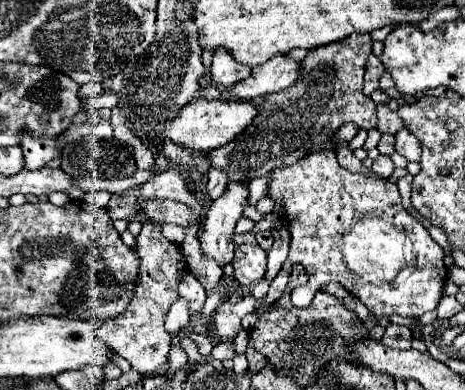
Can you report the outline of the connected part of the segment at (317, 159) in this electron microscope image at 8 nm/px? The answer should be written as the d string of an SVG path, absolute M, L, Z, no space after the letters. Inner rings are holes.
M321 150L321 152L303 156L303 160L297 160L291 168L275 168L273 180L269 184L269 196L273 200L281 202L283 214L287 220L287 228L289 228L289 236L291 236L287 262L283 264L277 278L273 280L269 294L261 302L253 294L249 294L237 304L223 302L219 306L219 310L215 312L215 320L213 320L213 324L215 324L213 334L217 338L223 338L223 340L235 338L237 332L241 330L243 316L257 312L259 308L275 302L283 294L283 290L289 282L291 266L295 266L295 264L301 264L307 270L309 277L306 285L299 286L292 292L292 304L298 308L309 307L316 292L329 282L341 284L347 292L357 296L369 308L369 312L373 312L377 318L393 316L393 314L419 318L421 314L437 308L441 294L443 294L443 282L447 278L447 268L443 264L445 254L439 248L439 244L433 242L427 228L423 228L423 224L419 224L403 208L399 190L389 180L377 178L373 174L365 176L365 174L349 172L339 166L333 150ZM385 276L395 276L395 278L389 282L389 280L385 280Z

